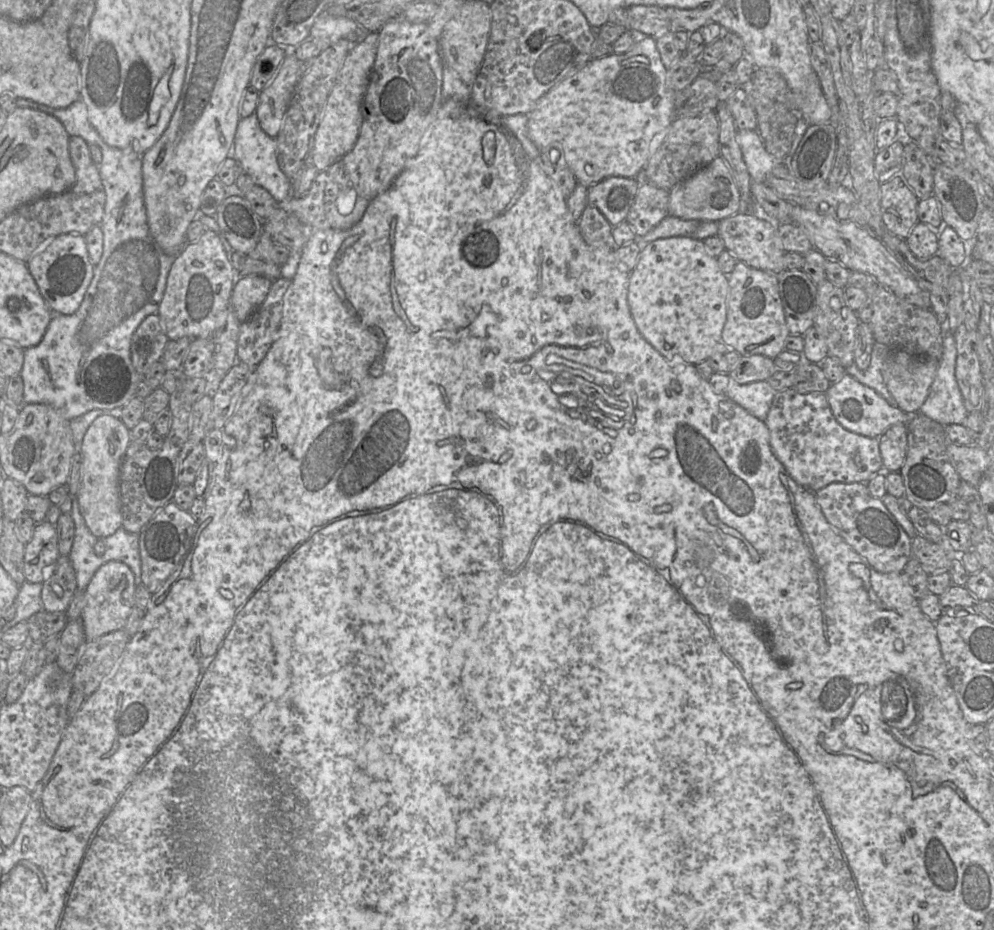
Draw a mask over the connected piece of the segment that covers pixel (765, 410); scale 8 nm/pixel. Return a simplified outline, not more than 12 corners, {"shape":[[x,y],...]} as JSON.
{"shape":[[767,381],[739,384],[725,395],[765,422],[776,393]]}

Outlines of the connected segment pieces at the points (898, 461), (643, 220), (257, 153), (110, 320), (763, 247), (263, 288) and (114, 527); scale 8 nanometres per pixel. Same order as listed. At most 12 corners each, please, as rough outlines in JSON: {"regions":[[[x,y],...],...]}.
{"regions":[[[906,424],[878,438],[884,472],[899,472],[907,454]],[[640,184],[626,221],[637,237],[668,213],[669,191]],[[256,113],[238,122],[232,156],[278,204],[301,197],[319,172],[290,180]],[[81,99],[50,114],[101,150],[103,253],[80,307],[24,349],[23,404],[123,408],[132,336],[175,256],[147,223],[143,155]],[[753,213],[718,222],[725,249],[747,266],[786,270],[773,224]],[[239,276],[231,310],[243,323],[266,299],[272,280]],[[121,419],[84,435],[77,501],[98,539],[122,527],[120,470],[130,443]]]}

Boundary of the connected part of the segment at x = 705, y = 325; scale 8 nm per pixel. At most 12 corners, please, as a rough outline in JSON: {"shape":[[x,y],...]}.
{"shape":[[702,240],[645,245],[628,309],[669,362],[722,342],[728,276]]}

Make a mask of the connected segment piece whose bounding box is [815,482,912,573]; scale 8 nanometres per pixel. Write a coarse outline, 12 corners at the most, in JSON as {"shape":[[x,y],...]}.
{"shape":[[865,482],[815,492],[828,523],[880,573],[912,539]]}

